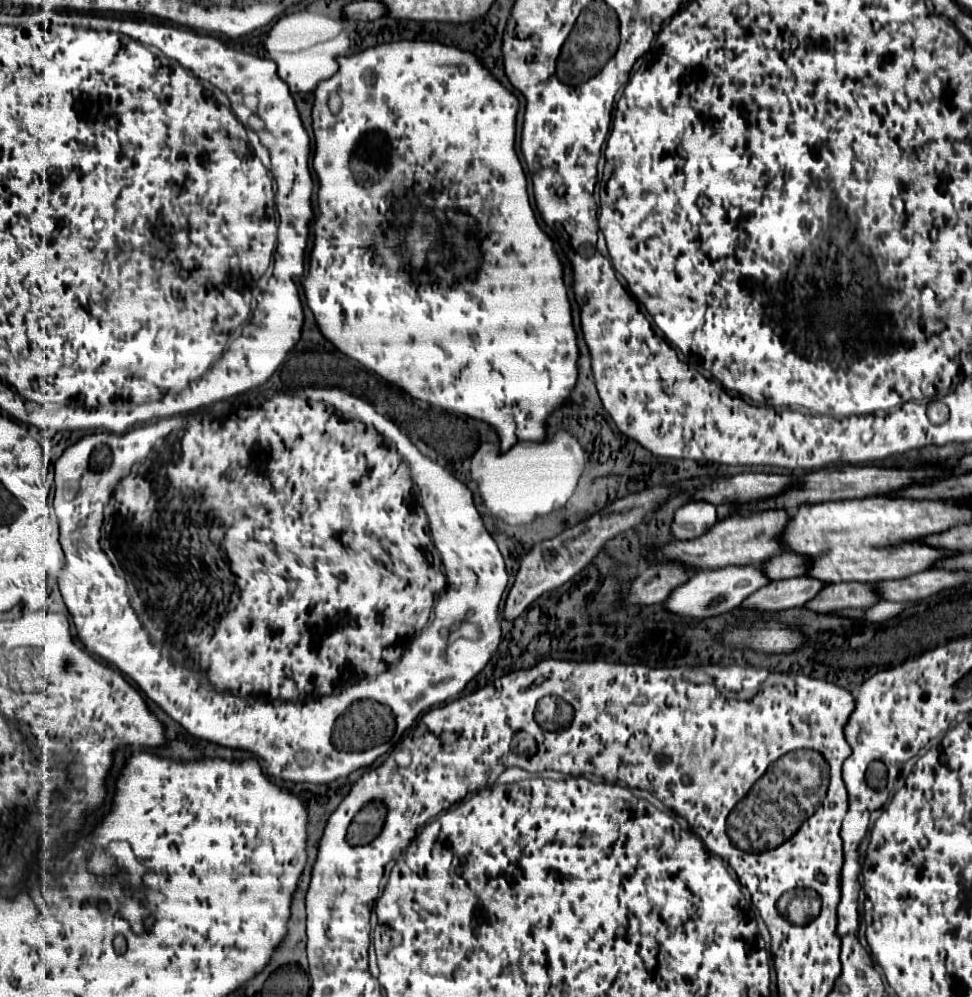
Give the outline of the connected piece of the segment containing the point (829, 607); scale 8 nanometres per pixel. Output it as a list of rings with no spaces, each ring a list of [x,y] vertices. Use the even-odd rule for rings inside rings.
[[[841,582],[841,584],[829,584],[817,594],[817,598],[809,600],[805,608],[813,612],[833,612],[843,608],[869,608],[871,604],[879,602],[879,596],[873,594],[871,584],[861,582]]]

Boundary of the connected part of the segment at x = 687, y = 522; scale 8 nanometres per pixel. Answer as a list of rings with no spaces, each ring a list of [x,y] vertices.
[[[687,502],[675,512],[673,524],[671,524],[671,534],[675,540],[689,540],[689,538],[699,538],[717,522],[715,506],[707,502]]]

